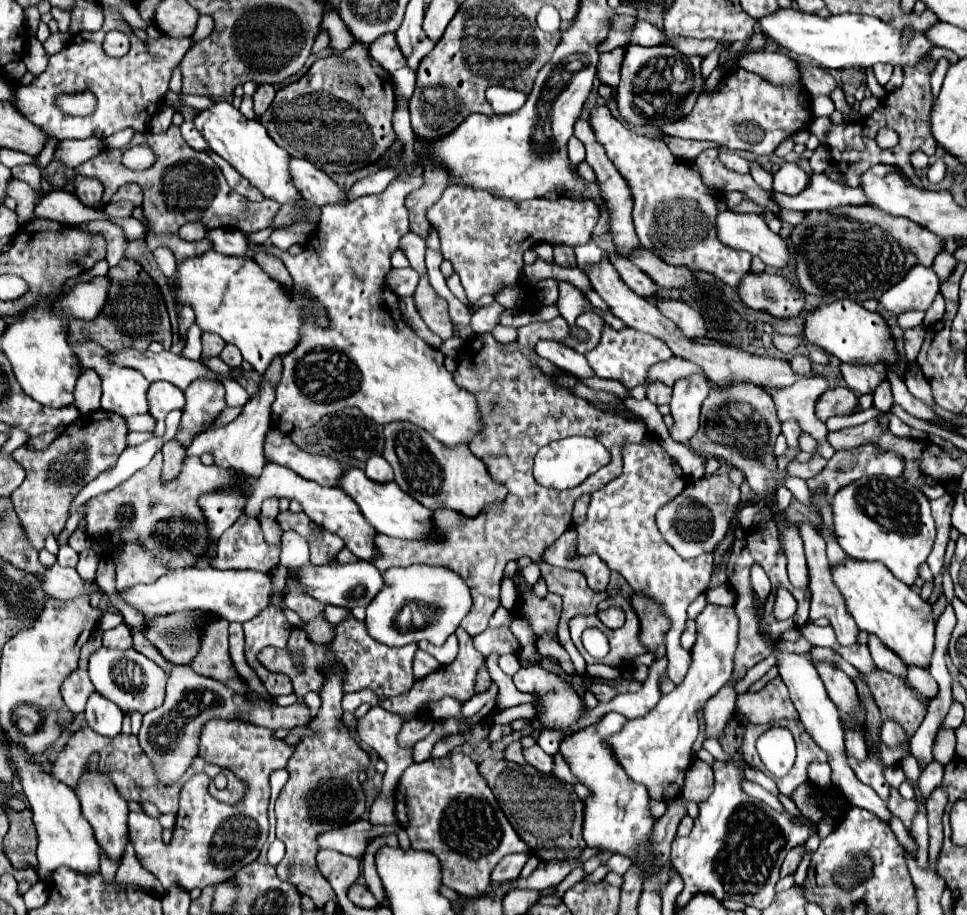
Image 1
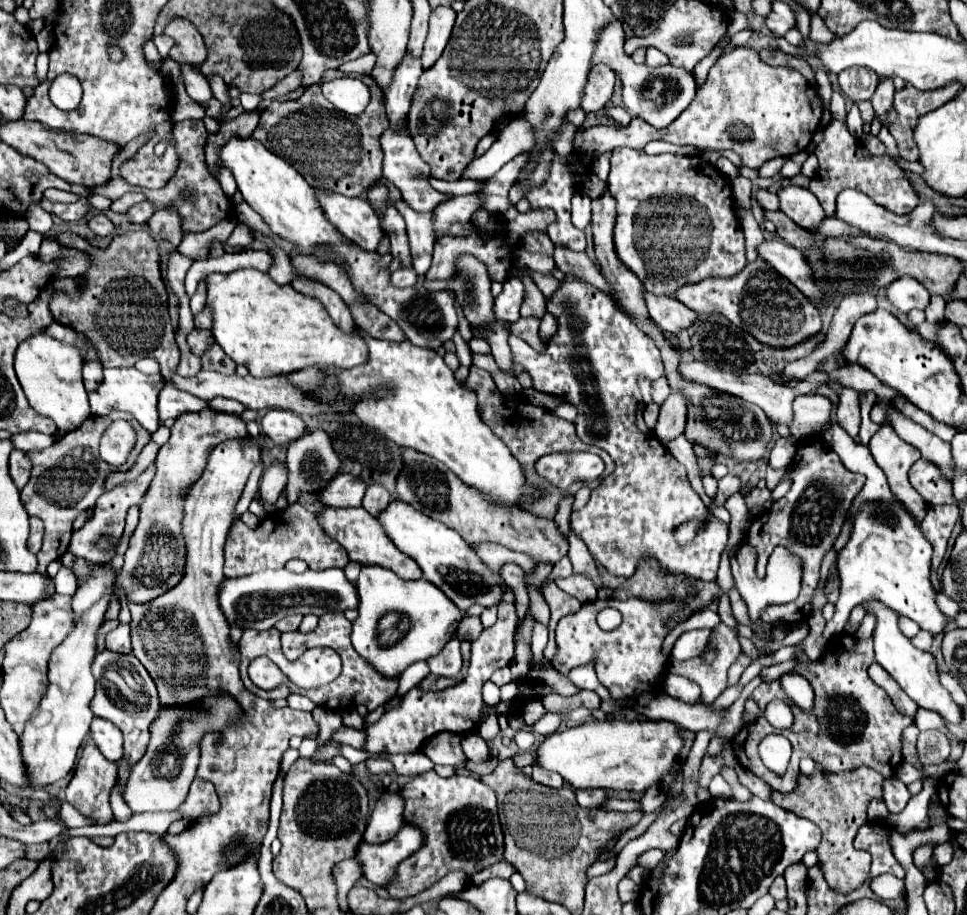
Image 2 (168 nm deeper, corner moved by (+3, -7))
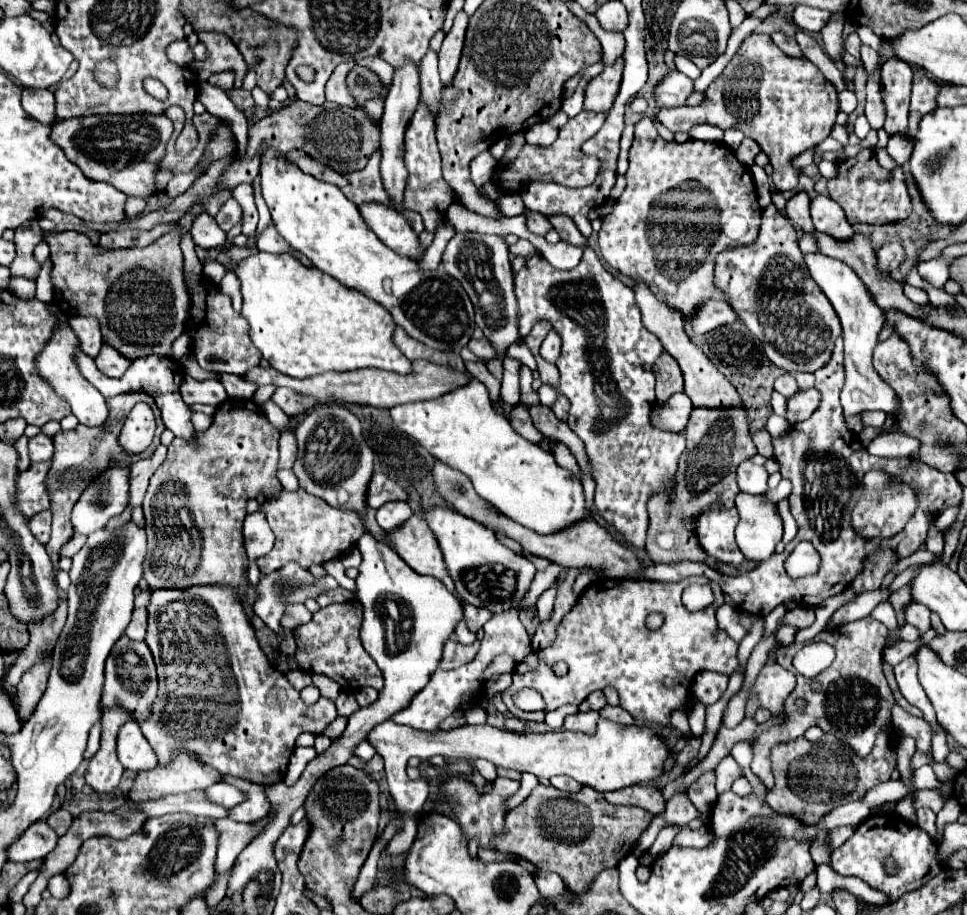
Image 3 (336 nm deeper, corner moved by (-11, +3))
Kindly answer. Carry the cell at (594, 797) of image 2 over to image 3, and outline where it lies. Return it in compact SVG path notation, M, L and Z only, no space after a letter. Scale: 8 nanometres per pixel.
M630 785L628 789L618 789L604 793L606 801L612 805L634 805L650 811L652 815L662 813L662 789L658 785Z

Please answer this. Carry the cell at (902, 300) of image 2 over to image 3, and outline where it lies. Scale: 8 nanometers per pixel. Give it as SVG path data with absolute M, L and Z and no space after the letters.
M942 257L926 261L926 263L918 263L918 273L922 275L922 279L926 279L934 287L942 289L944 283L950 279L950 263Z

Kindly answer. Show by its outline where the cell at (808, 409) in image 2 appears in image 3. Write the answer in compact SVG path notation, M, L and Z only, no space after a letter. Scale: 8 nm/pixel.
M808 389L808 391L798 391L796 395L786 399L786 419L790 425L800 423L804 419L808 419L816 405L820 403L820 393L816 393L816 389Z

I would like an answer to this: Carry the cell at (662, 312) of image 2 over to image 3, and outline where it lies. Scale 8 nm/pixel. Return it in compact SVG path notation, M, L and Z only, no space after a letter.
M708 301L708 305L704 305L700 313L696 313L696 321L686 321L686 327L694 335L706 335L716 327L724 327L734 321L738 321L738 315L732 305L728 305L726 301Z

